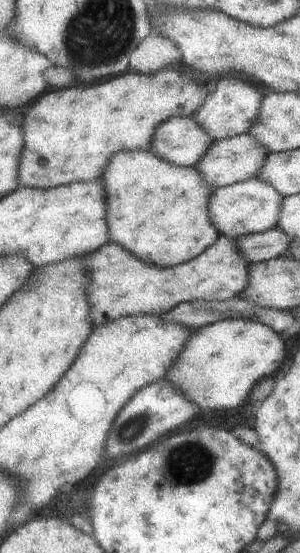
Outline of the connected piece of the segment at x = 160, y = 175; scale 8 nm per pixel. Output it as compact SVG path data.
M152 150L118 153L102 175L109 197L110 241L140 260L170 268L191 261L220 238L211 221L211 200L215 189L196 166L180 166L160 158Z

